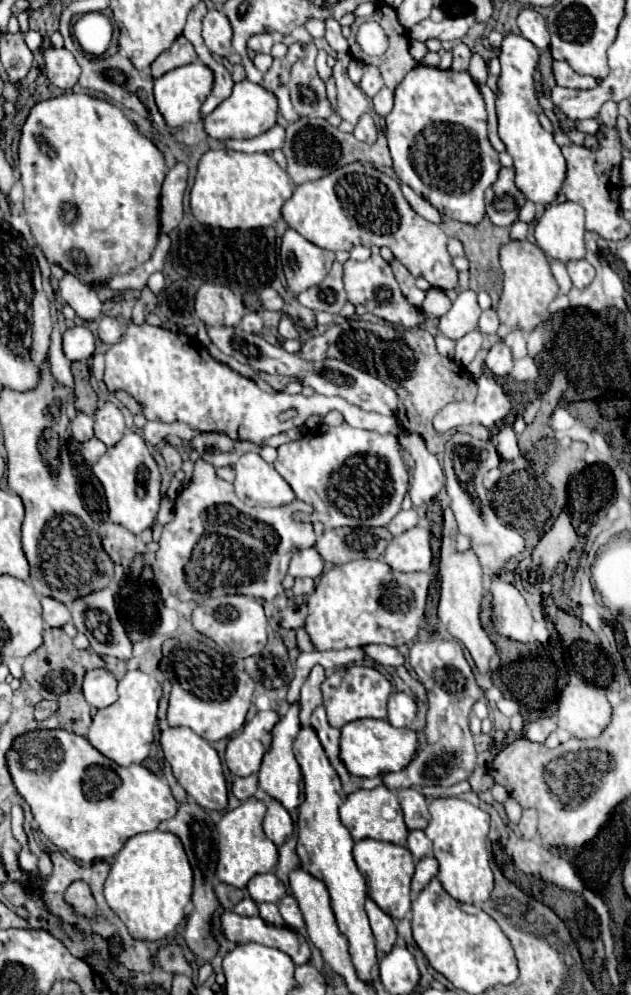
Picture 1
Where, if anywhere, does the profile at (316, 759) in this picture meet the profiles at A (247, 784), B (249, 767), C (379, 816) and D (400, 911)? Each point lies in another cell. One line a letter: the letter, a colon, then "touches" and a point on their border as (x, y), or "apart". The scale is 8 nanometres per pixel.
A: apart
B: apart
C: touches (342, 823)
D: touches (359, 869)

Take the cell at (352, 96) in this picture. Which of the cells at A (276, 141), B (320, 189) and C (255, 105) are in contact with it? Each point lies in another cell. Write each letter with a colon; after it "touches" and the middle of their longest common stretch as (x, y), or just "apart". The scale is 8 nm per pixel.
A: apart
B: apart
C: apart

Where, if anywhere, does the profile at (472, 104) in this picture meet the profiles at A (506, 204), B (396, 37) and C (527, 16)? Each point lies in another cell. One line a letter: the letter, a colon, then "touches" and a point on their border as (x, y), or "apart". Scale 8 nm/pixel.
A: touches (486, 189)
B: touches (404, 77)
C: apart

